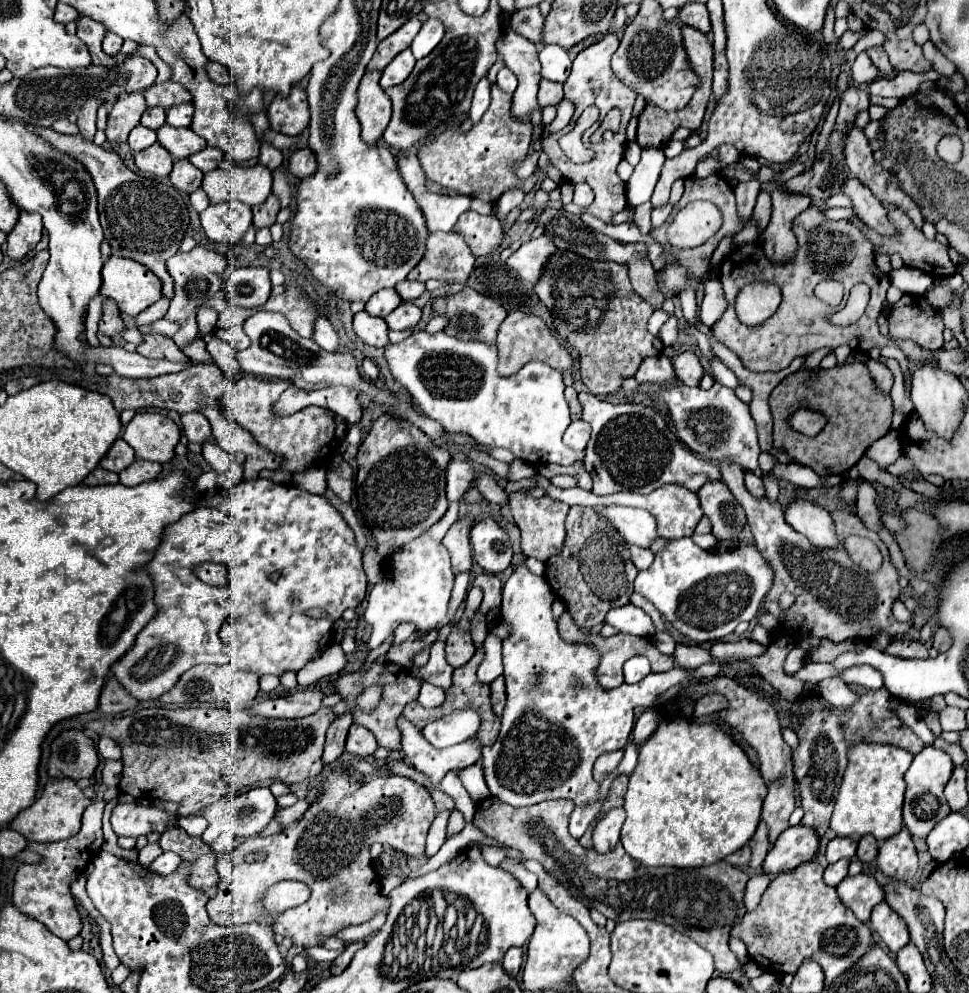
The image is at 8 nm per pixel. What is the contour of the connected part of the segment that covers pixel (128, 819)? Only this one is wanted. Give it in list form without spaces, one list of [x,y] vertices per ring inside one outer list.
[[[117,805],[111,815],[113,831],[121,837],[139,837],[153,831],[167,831],[169,827],[177,825],[177,819],[171,817],[165,811],[159,811],[157,807],[145,807],[145,805]]]

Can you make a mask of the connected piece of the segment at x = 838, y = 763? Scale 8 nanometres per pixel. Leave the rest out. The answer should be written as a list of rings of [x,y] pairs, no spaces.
[[[849,685],[857,693],[857,703],[853,707],[833,707],[819,699],[799,697],[795,701],[795,711],[801,715],[797,723],[799,745],[793,749],[793,773],[799,783],[801,807],[805,811],[801,825],[813,827],[819,835],[825,835],[829,829],[831,811],[837,799],[837,791],[843,779],[843,771],[847,767],[847,749],[855,741],[879,741],[899,745],[913,755],[917,755],[925,743],[899,721],[895,709],[891,707],[891,693],[881,687],[877,691],[865,689],[861,685]]]

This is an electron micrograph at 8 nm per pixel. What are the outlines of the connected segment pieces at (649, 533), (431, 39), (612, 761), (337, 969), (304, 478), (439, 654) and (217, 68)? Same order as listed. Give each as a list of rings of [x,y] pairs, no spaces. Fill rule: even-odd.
[[[609,505],[599,509],[597,515],[601,519],[607,519],[627,543],[649,547],[657,539],[657,523],[645,509]]]
[[[427,19],[411,43],[415,59],[423,59],[425,55],[429,55],[441,39],[443,39],[443,23],[437,19]]]
[[[623,749],[603,753],[601,759],[597,759],[597,761],[595,761],[595,767],[593,767],[593,777],[595,777],[595,781],[605,779],[605,775],[609,775],[609,771],[613,771],[613,767],[617,767],[617,763],[621,761],[621,755],[623,755]]]
[[[357,941],[357,943],[349,943],[349,945],[347,945],[347,949],[343,951],[343,955],[339,955],[339,957],[333,961],[331,973],[333,973],[333,975],[339,975],[341,971],[345,971],[345,969],[349,967],[349,963],[351,963],[351,959],[353,959],[355,951],[359,951],[363,945],[365,945],[363,941]]]
[[[311,465],[305,471],[299,471],[293,475],[293,485],[299,489],[305,489],[309,493],[319,493],[323,495],[327,489],[325,483],[325,467],[321,465]]]
[[[437,641],[431,647],[431,657],[429,663],[425,667],[419,669],[421,679],[425,679],[431,685],[437,685],[441,689],[449,689],[451,687],[451,677],[453,677],[453,667],[449,667],[449,663],[445,661],[445,651],[443,651],[445,643]]]
[[[207,63],[205,65],[205,71],[207,71],[209,79],[215,81],[215,83],[221,83],[221,85],[231,85],[233,83],[229,79],[229,71],[225,71],[225,67],[219,65],[219,63]]]

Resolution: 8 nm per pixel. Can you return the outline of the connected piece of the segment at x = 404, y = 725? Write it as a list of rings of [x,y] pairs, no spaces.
[[[401,717],[399,721],[397,721],[397,725],[401,727],[401,733],[403,733],[403,739],[401,739],[401,743],[403,743],[403,753],[407,755],[407,759],[411,761],[411,765],[419,771],[419,773],[423,773],[425,777],[427,777],[427,791],[431,793],[431,797],[433,797],[433,801],[435,801],[435,807],[437,807],[437,813],[441,813],[441,811],[453,811],[455,809],[455,801],[447,795],[447,793],[443,793],[441,789],[439,789],[439,781],[451,771],[451,769],[465,769],[469,763],[475,763],[479,757],[481,757],[481,747],[479,747],[479,743],[475,741],[475,739],[467,739],[467,741],[463,741],[463,743],[457,743],[457,745],[451,745],[451,747],[447,747],[447,749],[435,749],[425,737],[423,737],[423,733],[417,729],[417,727],[413,727],[405,717]]]

